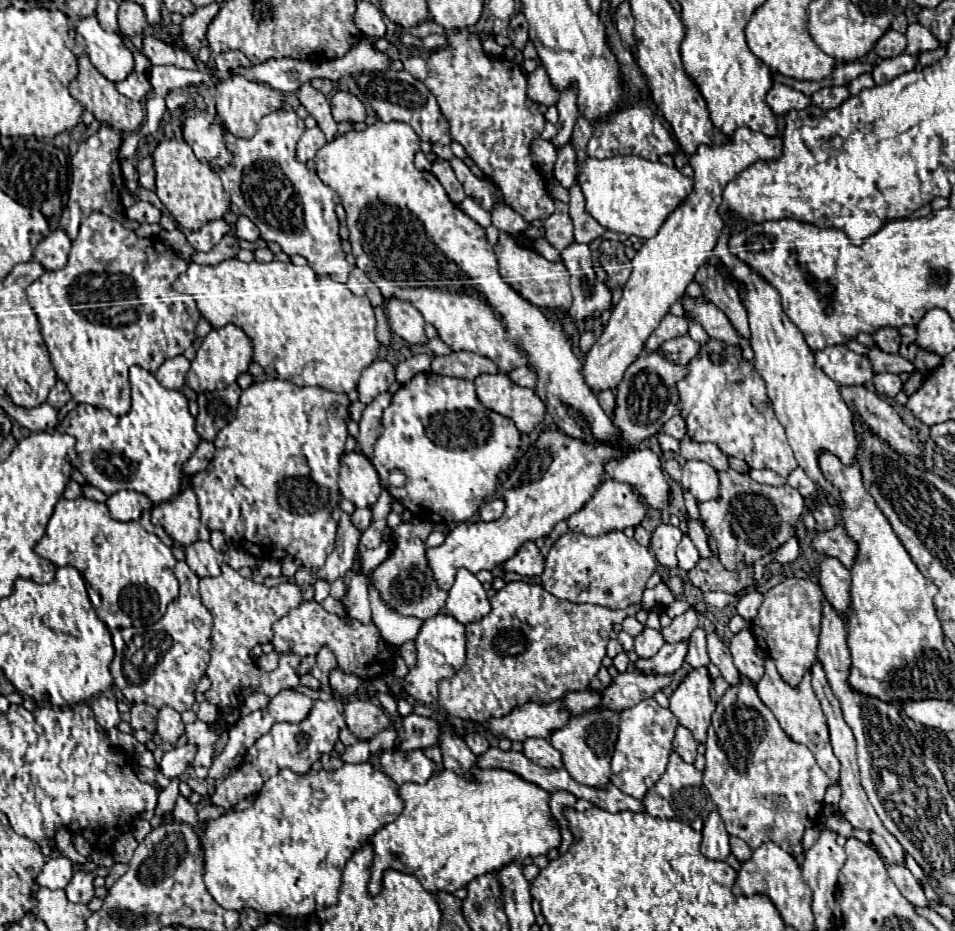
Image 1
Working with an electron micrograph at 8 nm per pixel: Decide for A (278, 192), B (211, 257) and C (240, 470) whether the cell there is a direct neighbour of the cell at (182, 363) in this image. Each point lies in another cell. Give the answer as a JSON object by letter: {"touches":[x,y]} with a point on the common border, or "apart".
{"A":"apart","B":"apart","C":"apart"}

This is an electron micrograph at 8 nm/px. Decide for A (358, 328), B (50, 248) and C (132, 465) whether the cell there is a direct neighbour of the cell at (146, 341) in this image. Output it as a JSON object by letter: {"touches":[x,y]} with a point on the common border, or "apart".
{"A":{"touches":[186,293]},"B":{"touches":[65,263]},"C":{"touches":[130,393]}}

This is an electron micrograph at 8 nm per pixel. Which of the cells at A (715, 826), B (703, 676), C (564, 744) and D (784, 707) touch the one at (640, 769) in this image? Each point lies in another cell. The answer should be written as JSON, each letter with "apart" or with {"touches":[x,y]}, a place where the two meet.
{"A":"apart","B":{"touches":[674,715]},"C":{"touches":[614,746]},"D":"apart"}

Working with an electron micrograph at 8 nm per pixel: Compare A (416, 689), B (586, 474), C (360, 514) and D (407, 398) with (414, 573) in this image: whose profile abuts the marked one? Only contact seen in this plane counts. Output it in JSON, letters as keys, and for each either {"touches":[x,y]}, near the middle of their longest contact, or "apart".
{"A":{"touches":[433,615]},"B":{"touches":[432,571]},"C":"apart","D":{"touches":[428,521]}}

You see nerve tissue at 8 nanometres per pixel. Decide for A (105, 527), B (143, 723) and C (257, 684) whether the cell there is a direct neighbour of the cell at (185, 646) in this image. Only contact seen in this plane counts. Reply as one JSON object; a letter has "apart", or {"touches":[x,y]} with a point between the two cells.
{"A":{"touches":[163,613]},"B":{"touches":[146,703]},"C":{"touches":[212,626]}}

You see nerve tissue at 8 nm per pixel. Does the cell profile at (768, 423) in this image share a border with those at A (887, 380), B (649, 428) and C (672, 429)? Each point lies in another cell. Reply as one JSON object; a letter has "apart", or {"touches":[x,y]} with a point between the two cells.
{"A":"apart","B":{"touches":[677,389]},"C":{"touches":[684,423]}}

